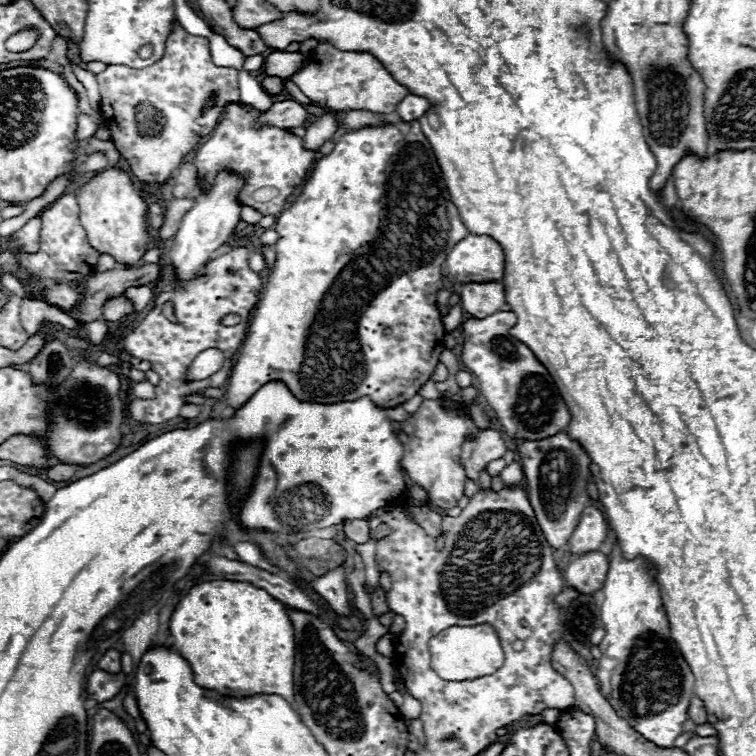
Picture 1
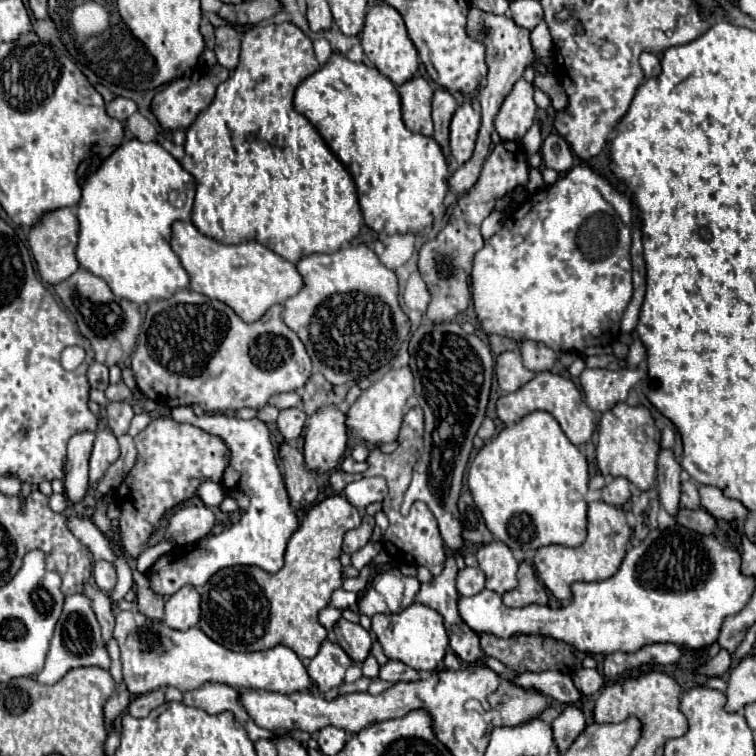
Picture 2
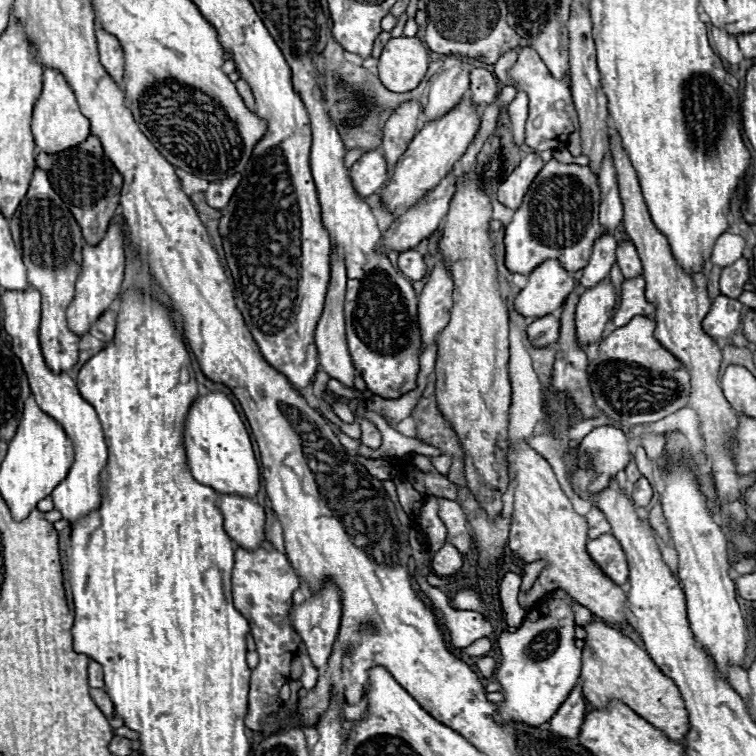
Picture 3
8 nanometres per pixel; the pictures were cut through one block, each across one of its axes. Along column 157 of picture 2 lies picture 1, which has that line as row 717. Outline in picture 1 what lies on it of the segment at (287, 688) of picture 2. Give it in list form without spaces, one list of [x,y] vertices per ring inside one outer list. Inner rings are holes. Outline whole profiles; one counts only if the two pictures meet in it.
[[[612,544],[610,568],[602,588],[604,604],[600,622],[606,634],[600,642],[602,658],[598,660],[596,678],[602,688],[608,686],[606,698],[620,718],[646,740],[660,744],[660,748],[672,748],[688,720],[694,676],[670,636],[670,622],[654,578],[656,568],[652,564],[642,556],[626,560],[618,544]]]

